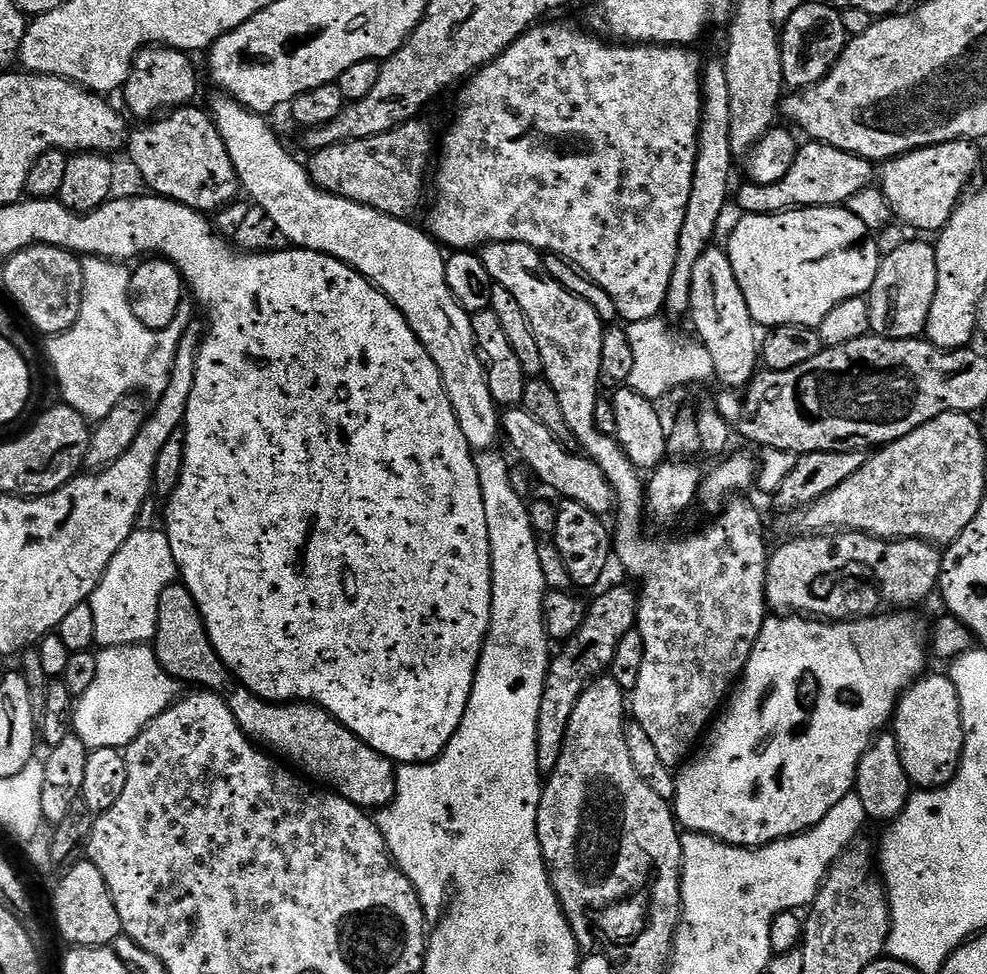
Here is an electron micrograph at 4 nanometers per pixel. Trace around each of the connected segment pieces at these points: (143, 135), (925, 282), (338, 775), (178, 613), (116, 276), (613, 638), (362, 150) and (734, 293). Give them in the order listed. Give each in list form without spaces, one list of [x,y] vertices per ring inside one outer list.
[[[185,106],[169,111],[163,118],[153,119],[140,126],[136,133],[131,133],[126,144],[127,155],[138,166],[147,187],[155,195],[164,196],[179,204],[190,206],[196,212],[216,214],[228,208],[237,199],[236,192],[241,191],[240,181],[230,162],[230,154],[222,142],[222,134],[216,129],[211,115],[197,106]]]
[[[905,239],[898,250],[883,253],[874,286],[866,294],[868,326],[887,340],[915,340],[925,335],[930,306],[934,302],[938,270],[936,250],[924,240]]]
[[[236,686],[232,693],[227,693],[226,699],[234,718],[240,723],[240,729],[249,738],[287,762],[309,781],[337,792],[365,810],[380,810],[392,803],[396,796],[396,768],[393,761],[359,740],[325,708],[311,702],[261,700],[256,693],[243,686]]]
[[[180,582],[166,586],[166,590],[162,590],[162,598],[158,598],[154,651],[161,668],[177,682],[184,683],[185,680],[186,683],[196,684],[192,686],[199,686],[204,690],[220,690],[223,689],[224,679],[230,676],[229,669],[216,652],[214,641],[204,629],[200,607],[194,602],[190,589]]]
[[[87,257],[83,262],[83,300],[79,316],[68,332],[47,339],[46,354],[58,382],[60,398],[69,408],[76,409],[85,419],[99,422],[110,414],[114,406],[129,394],[148,392],[150,399],[159,399],[169,385],[177,347],[185,331],[191,327],[192,308],[189,301],[180,304],[178,314],[168,324],[148,324],[133,312],[131,302],[131,269],[125,265]]]
[[[608,588],[593,604],[587,605],[584,613],[582,626],[570,637],[569,640],[563,641],[560,653],[551,657],[548,665],[548,677],[544,683],[544,693],[542,694],[542,706],[536,713],[536,749],[538,750],[538,766],[541,773],[550,774],[554,766],[558,766],[558,758],[562,754],[564,745],[564,735],[570,722],[570,714],[574,714],[574,706],[578,698],[593,680],[597,679],[605,671],[607,664],[612,664],[616,660],[616,651],[620,648],[620,643],[624,640],[624,635],[628,631],[636,628],[636,606],[638,596],[635,591],[628,588]]]
[[[417,118],[415,120],[407,120],[404,124],[400,125],[400,127],[395,128],[394,130],[390,130],[389,132],[383,132],[382,134],[378,134],[377,136],[371,136],[370,138],[366,138],[365,140],[352,140],[349,144],[335,144],[330,148],[321,148],[319,150],[313,151],[311,153],[312,161],[307,161],[306,167],[311,175],[313,183],[320,180],[317,187],[320,187],[321,184],[328,184],[325,191],[331,193],[337,193],[338,189],[344,188],[344,192],[348,192],[346,198],[351,200],[354,196],[356,196],[354,202],[358,202],[361,204],[364,200],[372,200],[372,208],[377,208],[380,212],[385,212],[387,216],[399,216],[401,218],[407,217],[409,214],[407,212],[412,212],[416,207],[420,204],[420,199],[424,196],[424,179],[429,179],[430,176],[430,165],[434,160],[434,140],[432,144],[432,132],[427,128],[426,125],[423,124],[423,119]]]
[[[732,268],[729,272],[712,272],[712,276],[702,274],[702,280],[710,302],[702,302],[698,310],[690,310],[690,320],[696,323],[695,335],[708,348],[716,363],[718,380],[728,388],[743,390],[758,371],[758,336],[756,340],[755,332],[758,325],[746,306],[742,286],[738,286],[738,278]]]

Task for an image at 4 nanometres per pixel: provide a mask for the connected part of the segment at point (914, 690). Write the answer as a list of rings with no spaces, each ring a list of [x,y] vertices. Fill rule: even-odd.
[[[925,674],[900,697],[894,713],[894,735],[900,761],[920,790],[943,788],[955,778],[963,757],[964,732],[955,682],[947,675]]]

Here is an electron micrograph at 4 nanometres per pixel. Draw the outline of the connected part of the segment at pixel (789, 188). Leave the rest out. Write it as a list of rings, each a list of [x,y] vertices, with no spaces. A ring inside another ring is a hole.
[[[808,142],[797,151],[794,166],[790,166],[790,174],[782,178],[782,182],[773,184],[745,183],[740,193],[735,193],[734,200],[740,203],[740,212],[766,216],[773,212],[786,212],[801,206],[818,208],[821,206],[844,206],[853,200],[859,192],[873,183],[873,161],[863,160],[852,152],[844,152],[829,144]]]

